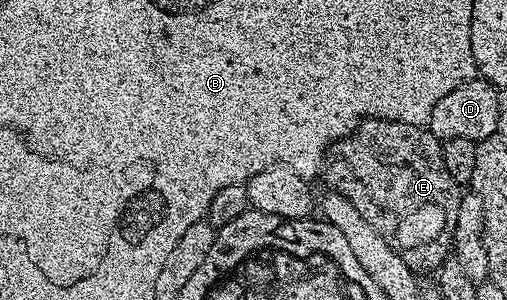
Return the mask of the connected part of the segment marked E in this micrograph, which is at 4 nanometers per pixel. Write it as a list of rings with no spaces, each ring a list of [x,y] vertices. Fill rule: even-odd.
[[[378,117],[358,124],[357,131],[332,146],[323,166],[323,178],[334,193],[341,193],[357,208],[359,215],[391,243],[391,247],[415,271],[437,271],[451,257],[456,220],[463,194],[462,186],[451,179],[443,163],[442,142],[420,124],[388,121]]]

